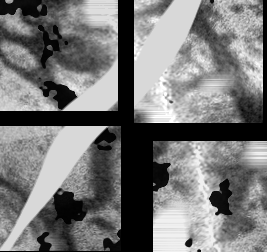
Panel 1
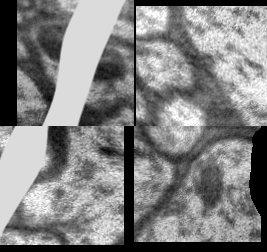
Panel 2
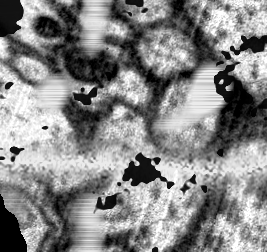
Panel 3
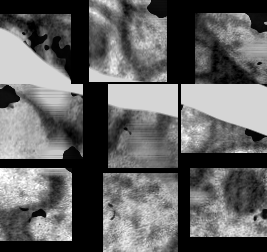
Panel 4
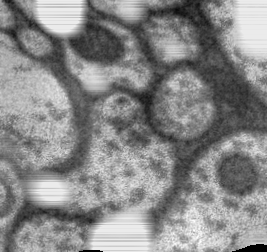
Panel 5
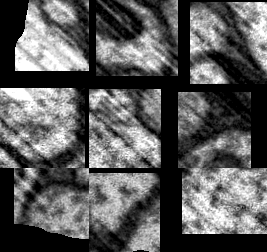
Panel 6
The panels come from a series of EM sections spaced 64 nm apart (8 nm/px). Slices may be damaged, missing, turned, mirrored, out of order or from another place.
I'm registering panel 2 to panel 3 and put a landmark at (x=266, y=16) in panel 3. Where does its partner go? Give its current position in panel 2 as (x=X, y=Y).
(x=256, y=36)

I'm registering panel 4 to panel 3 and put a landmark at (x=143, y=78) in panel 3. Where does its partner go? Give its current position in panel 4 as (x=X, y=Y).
(x=129, y=65)

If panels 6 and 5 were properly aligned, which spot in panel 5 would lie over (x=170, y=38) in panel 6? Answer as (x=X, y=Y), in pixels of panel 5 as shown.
(x=152, y=56)

